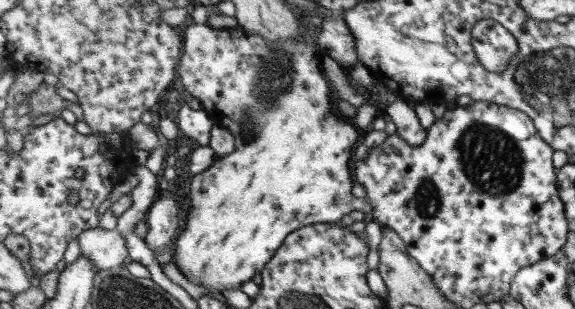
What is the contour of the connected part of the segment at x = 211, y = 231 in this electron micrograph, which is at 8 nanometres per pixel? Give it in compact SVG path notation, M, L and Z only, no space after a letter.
M193 23L184 30L183 36L183 56L180 59L177 73L181 77L187 92L199 98L204 111L213 118L216 125L226 128L236 142L236 152L228 155L220 155L215 163L192 178L190 186L191 207L186 220L186 228L173 245L172 261L176 264L187 280L193 284L203 286L211 290L222 293L228 289L240 289L240 284L247 280L252 280L256 274L261 274L268 262L271 262L275 252L286 242L288 236L298 230L298 228L320 223L340 223L340 219L354 211L365 212L364 198L358 198L352 194L354 188L354 172L352 172L352 156L354 148L362 141L362 133L352 124L351 120L345 116L340 116L337 106L334 106L332 98L332 86L326 80L325 70L322 60L329 58L325 48L320 48L317 41L311 37L292 39L290 43L284 43L284 47L278 47L273 52L272 45L258 33L250 31L238 24L232 29L216 29L203 23Z

